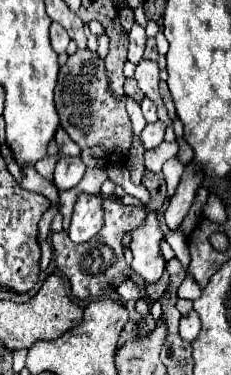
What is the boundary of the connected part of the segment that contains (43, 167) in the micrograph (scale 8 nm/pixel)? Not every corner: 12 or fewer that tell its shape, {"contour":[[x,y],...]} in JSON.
{"contour":[[58,156],[38,160],[34,168],[40,176],[53,181]]}

